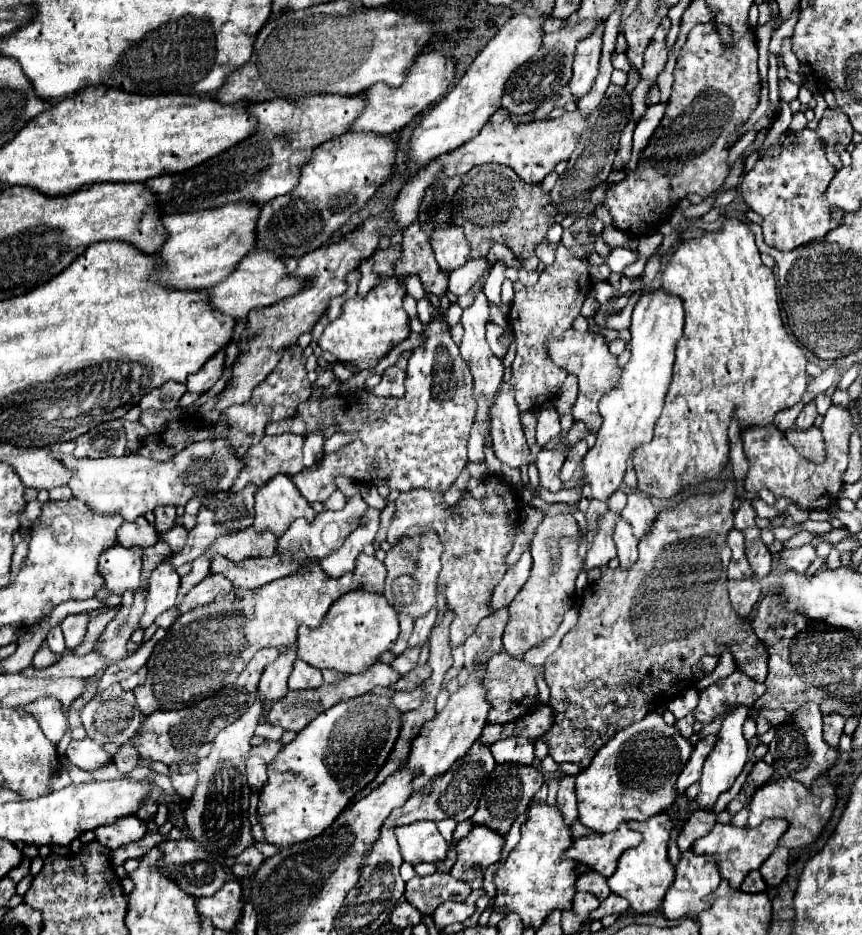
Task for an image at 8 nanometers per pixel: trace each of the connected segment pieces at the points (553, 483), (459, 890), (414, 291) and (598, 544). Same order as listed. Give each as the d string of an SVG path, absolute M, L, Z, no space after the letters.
M542 448L538 452L536 458L536 466L540 472L540 482L546 490L550 492L558 492L564 488L562 480L560 480L560 468L564 464L564 454L560 450L552 450L552 448Z
M436 872L430 876L416 876L406 882L406 900L418 908L422 914L432 914L438 904L446 900L464 902L470 896L472 888L462 880L456 880L452 874Z
M409 275L401 279L400 282L405 286L407 293L414 297L416 301L424 298L425 291L417 276Z
M606 512L598 518L598 530L594 536L592 546L586 552L586 560L584 560L584 570L590 572L594 568L602 568L606 566L614 556L616 556L616 548L614 548L614 540L612 540L612 528L616 524L620 514L612 514Z

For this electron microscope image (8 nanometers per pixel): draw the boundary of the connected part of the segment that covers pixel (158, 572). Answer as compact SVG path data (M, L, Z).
M158 564L150 576L148 600L146 600L148 604L144 616L140 618L140 628L148 628L156 616L160 616L170 606L176 604L178 588L180 588L180 576L176 574L176 570L170 564Z

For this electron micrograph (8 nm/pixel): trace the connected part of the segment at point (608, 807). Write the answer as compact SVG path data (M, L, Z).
M658 712L648 714L644 720L630 724L628 728L622 728L620 732L616 732L616 736L612 736L612 740L608 740L608 744L604 744L596 752L592 764L576 776L580 822L594 832L612 832L622 822L648 820L650 816L664 812L676 800L676 780L690 754L692 744L680 734L680 730L670 730L670 726L662 720Z

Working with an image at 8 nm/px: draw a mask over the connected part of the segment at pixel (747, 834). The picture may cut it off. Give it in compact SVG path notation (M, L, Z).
M768 818L758 828L746 828L746 826L734 826L734 824L716 824L706 836L698 838L692 844L692 850L696 854L714 854L718 858L718 870L720 876L730 882L732 888L738 888L744 880L744 876L750 870L760 868L760 864L772 854L776 848L780 836L788 830L788 820L784 818Z

